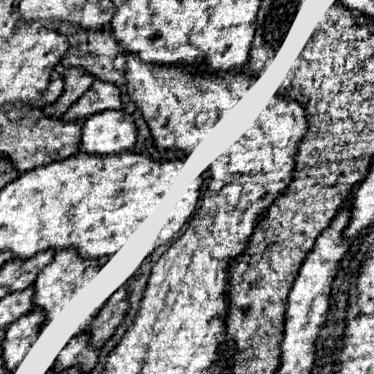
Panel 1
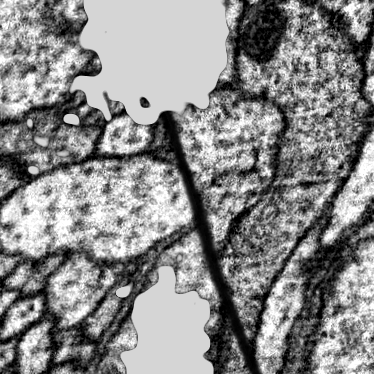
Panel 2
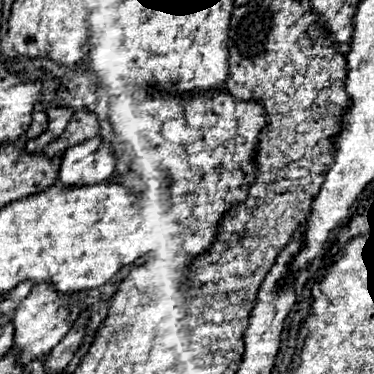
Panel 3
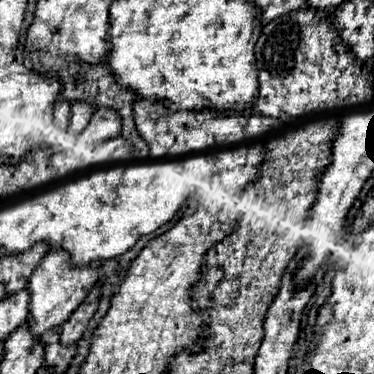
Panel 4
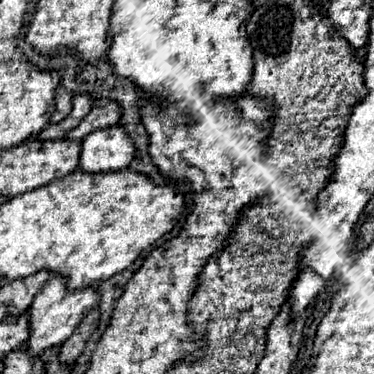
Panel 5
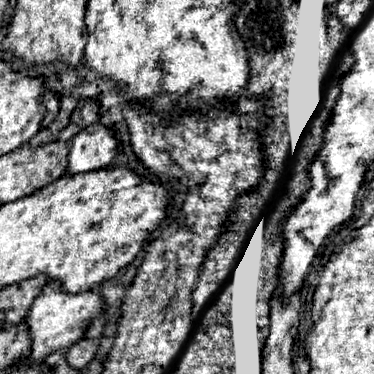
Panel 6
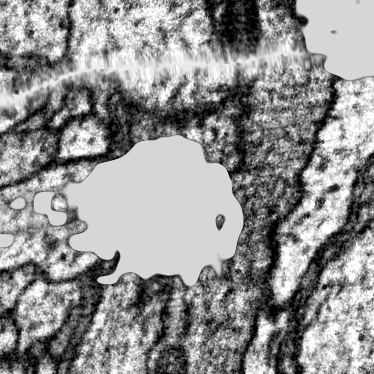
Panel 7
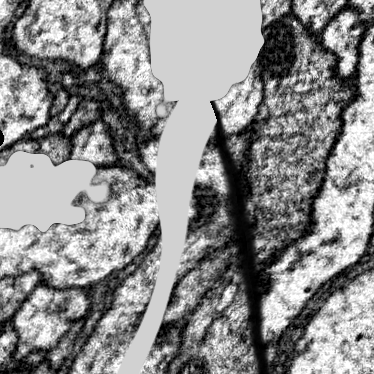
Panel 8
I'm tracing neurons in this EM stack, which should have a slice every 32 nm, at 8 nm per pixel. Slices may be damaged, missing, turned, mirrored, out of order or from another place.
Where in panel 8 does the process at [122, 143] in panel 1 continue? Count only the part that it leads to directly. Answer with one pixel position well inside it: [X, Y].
[95, 145]

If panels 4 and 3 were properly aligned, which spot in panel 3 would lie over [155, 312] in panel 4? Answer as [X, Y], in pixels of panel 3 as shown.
[137, 345]

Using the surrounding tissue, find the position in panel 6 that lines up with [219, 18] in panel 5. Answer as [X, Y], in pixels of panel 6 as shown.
[205, 13]

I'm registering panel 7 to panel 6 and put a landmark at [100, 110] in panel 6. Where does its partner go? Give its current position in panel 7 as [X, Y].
[98, 99]

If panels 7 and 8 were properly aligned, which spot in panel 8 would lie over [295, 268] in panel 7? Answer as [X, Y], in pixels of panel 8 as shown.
[297, 296]

